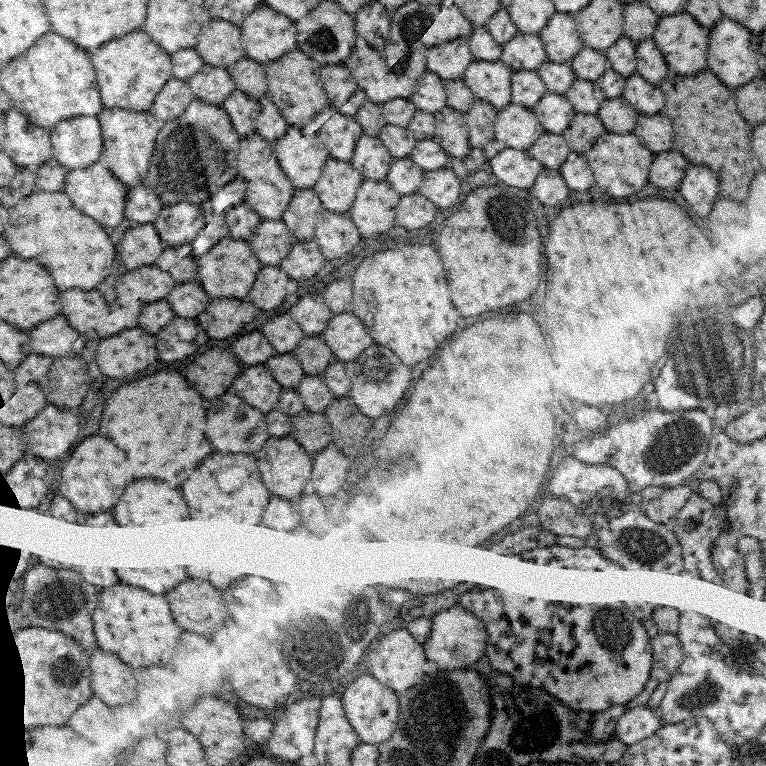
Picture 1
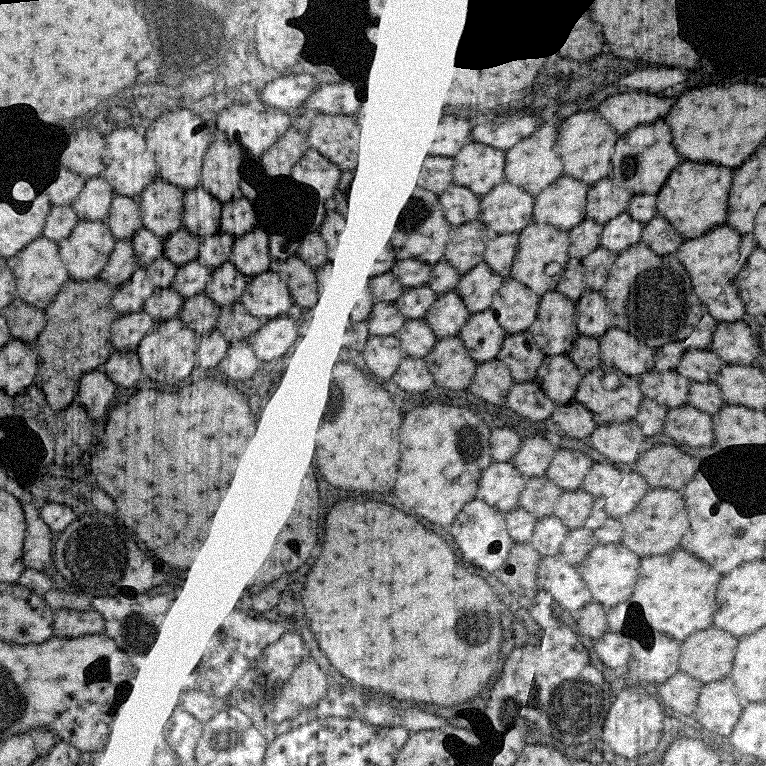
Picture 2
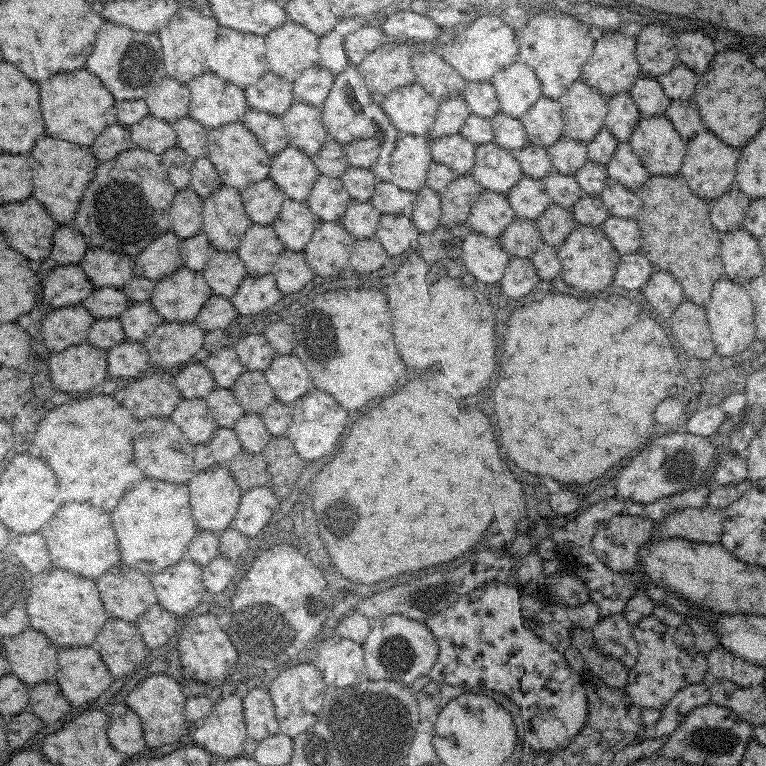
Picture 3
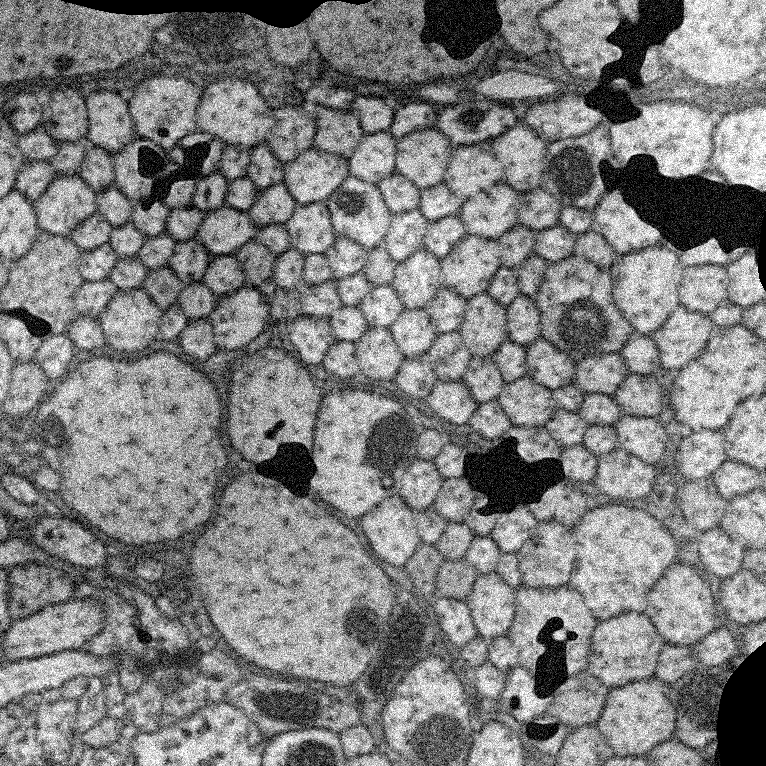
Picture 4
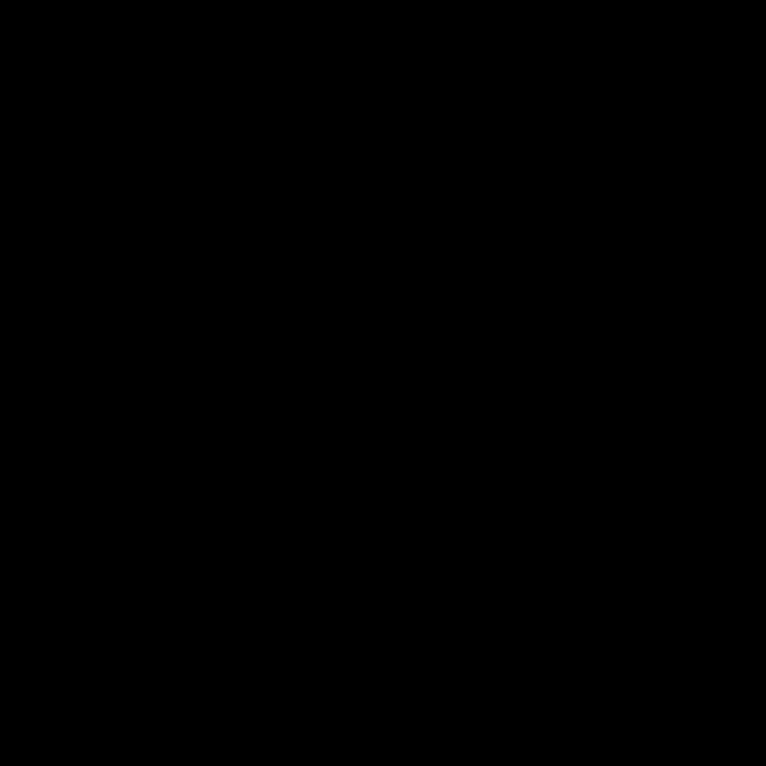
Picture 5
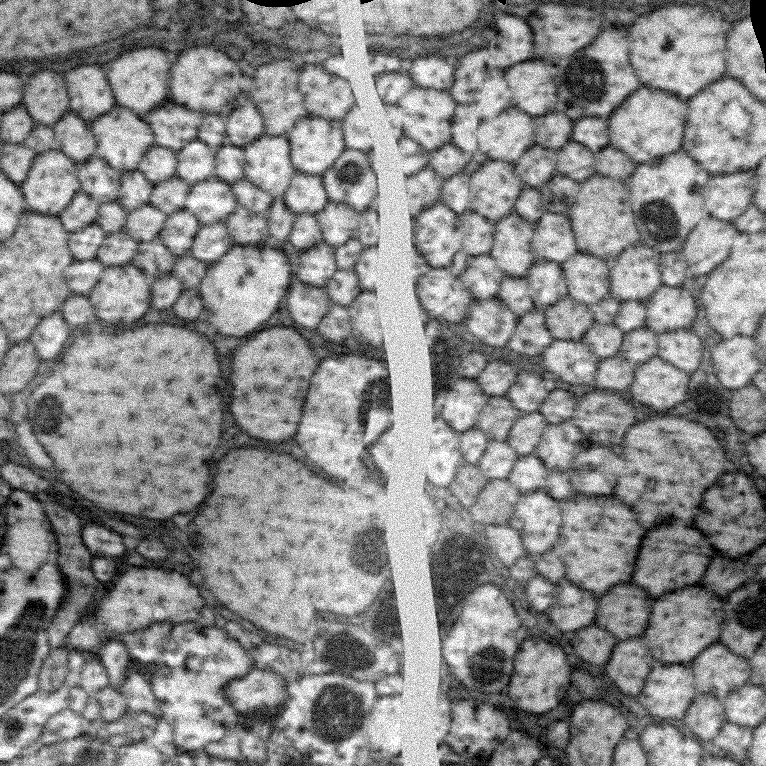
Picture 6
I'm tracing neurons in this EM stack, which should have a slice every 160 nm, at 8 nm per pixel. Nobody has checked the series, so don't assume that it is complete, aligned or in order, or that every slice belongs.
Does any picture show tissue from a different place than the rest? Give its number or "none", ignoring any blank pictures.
none

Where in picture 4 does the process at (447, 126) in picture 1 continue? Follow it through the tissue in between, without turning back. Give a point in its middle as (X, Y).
(288, 267)

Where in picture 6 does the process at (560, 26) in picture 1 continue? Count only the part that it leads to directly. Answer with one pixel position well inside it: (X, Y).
(159, 164)

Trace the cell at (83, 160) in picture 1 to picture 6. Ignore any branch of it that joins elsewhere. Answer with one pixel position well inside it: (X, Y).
(727, 197)

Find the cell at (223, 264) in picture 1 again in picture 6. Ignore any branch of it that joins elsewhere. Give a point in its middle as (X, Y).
(568, 319)

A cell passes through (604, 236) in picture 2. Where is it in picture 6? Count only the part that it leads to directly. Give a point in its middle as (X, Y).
(575, 161)

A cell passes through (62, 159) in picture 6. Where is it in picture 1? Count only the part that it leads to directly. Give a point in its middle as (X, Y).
(682, 42)

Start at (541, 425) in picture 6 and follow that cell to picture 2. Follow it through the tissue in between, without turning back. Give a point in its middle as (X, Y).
(574, 506)

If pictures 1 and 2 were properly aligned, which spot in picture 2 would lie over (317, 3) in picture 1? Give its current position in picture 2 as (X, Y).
(513, 184)

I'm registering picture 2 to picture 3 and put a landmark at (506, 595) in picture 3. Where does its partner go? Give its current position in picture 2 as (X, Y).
(315, 723)

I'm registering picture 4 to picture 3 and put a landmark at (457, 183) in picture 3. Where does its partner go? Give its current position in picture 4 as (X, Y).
(263, 254)

